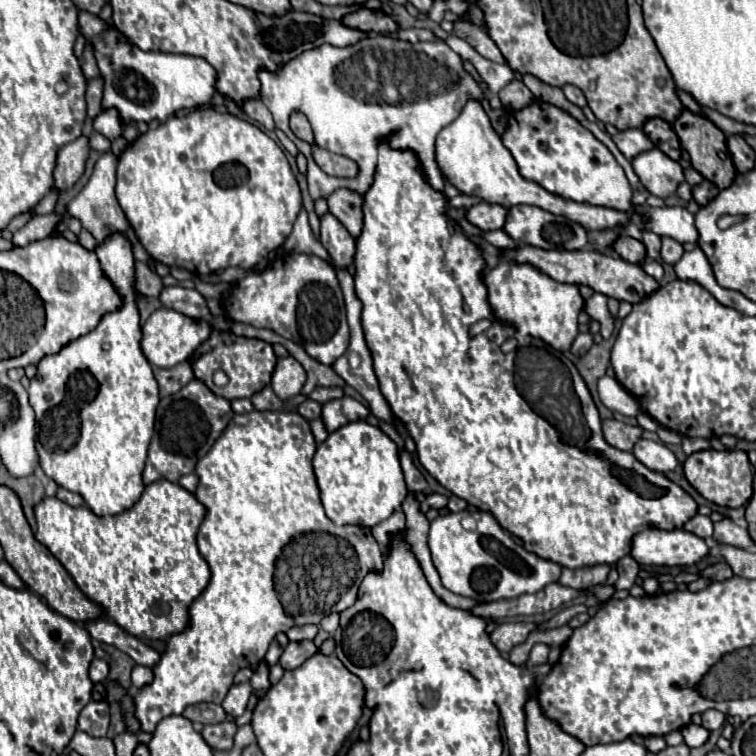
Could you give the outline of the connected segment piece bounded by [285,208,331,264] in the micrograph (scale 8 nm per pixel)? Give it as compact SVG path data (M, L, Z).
M301 208L297 220L295 220L295 226L293 226L293 232L289 234L289 238L285 240L285 248L291 250L291 252L305 252L305 254L315 254L323 260L327 260L331 264L331 258L327 254L327 250L313 238L311 234L311 228L309 228L309 222L307 222L307 212L305 208Z

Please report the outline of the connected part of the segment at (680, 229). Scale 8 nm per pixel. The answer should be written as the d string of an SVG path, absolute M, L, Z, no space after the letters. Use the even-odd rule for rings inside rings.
M637 206L633 208L635 212L645 212L647 214L647 222L639 226L645 226L649 230L653 230L659 236L669 236L673 240L677 240L679 244L685 242L697 242L699 234L694 224L694 215L681 206L675 208L649 208L649 206Z

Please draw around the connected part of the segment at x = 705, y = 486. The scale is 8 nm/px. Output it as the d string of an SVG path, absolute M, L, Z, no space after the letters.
M703 450L703 452L695 452L687 458L687 462L683 464L685 470L685 478L689 480L689 484L709 502L715 502L719 506L727 506L727 508L739 508L743 506L751 494L753 494L753 470L749 464L749 458L745 452L741 450Z

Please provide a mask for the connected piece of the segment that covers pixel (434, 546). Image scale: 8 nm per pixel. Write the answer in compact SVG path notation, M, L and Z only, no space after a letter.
M457 512L457 514L445 514L445 516L437 516L431 522L429 528L429 550L431 550L431 558L433 564L441 576L441 582L447 590L451 590L453 594L461 594L461 596L469 596L475 600L483 600L483 602L495 602L495 600L503 600L503 598L515 598L521 596L525 592L539 592L541 588L545 588L551 582L557 582L561 576L561 566L551 562L551 560L543 560L527 550L523 550L521 546L517 546L517 556L525 562L525 572L521 570L513 570L511 566L503 564L495 554L491 554L491 550L487 548L485 540L497 540L497 542L513 542L507 532L495 522L495 518L489 512L477 512L475 520L477 520L477 528L475 530L465 530L461 526L461 520L467 516L467 512Z

